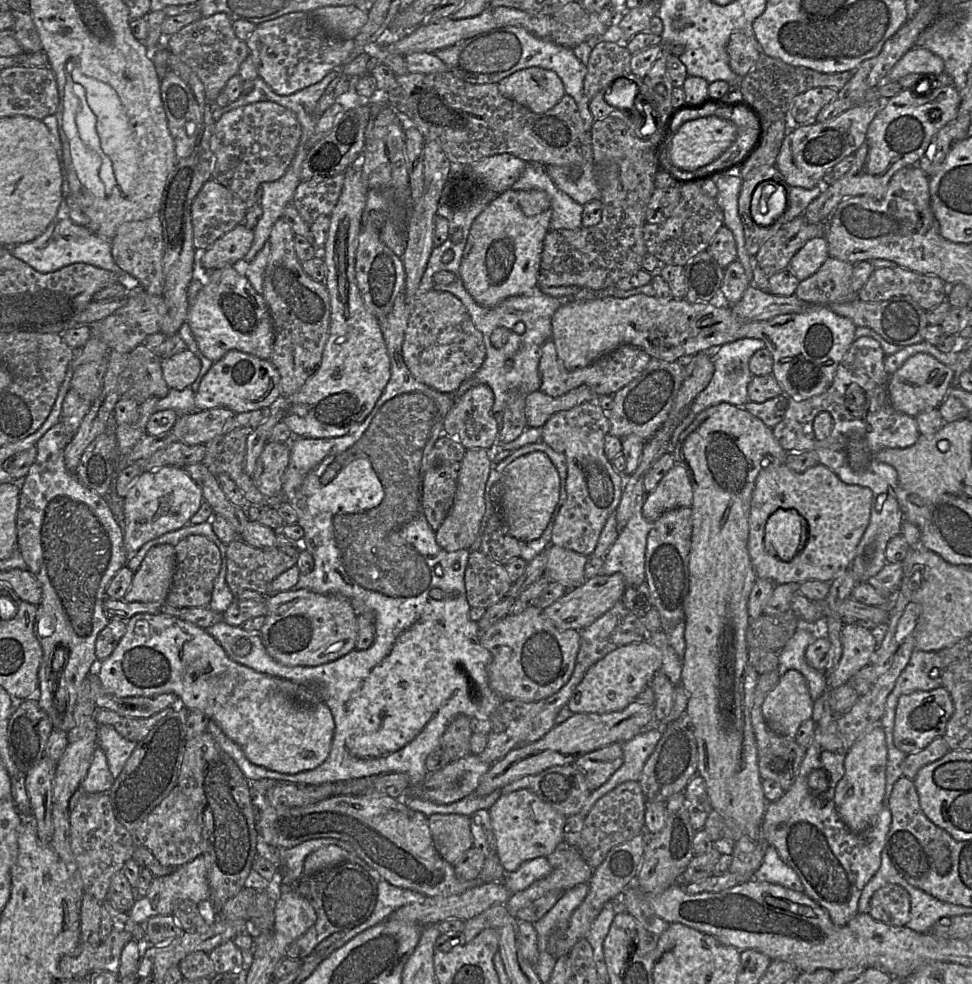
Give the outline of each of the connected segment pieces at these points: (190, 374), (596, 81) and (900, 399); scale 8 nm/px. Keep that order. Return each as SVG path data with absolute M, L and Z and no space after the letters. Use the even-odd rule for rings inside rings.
M188 349L162 359L162 374L169 389L191 387L200 369L200 360Z
M600 41L593 47L583 86L589 101L614 80L631 72L631 55L624 43Z
M927 353L909 357L889 377L888 395L892 406L899 412L916 417L919 413L938 408L949 393L954 377L953 370Z

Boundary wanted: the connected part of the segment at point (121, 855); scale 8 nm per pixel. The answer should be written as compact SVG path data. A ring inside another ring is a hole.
M84 792L76 806L69 814L62 808L53 807L53 835L50 840L52 849L65 864L71 883L79 897L84 893L92 895L103 904L107 898L108 888L115 873L122 871L126 861L133 859L135 844L129 831L116 819L108 792Z

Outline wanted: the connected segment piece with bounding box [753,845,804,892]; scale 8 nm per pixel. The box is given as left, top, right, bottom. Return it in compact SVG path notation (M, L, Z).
M769 845L763 861L754 874L754 880L778 884L793 891L804 892L804 886L797 873L784 863L775 847Z

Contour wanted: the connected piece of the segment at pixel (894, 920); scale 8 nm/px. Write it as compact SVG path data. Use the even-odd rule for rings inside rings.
M889 884L873 894L869 915L891 926L906 926L910 919L910 910L909 893L899 885Z

